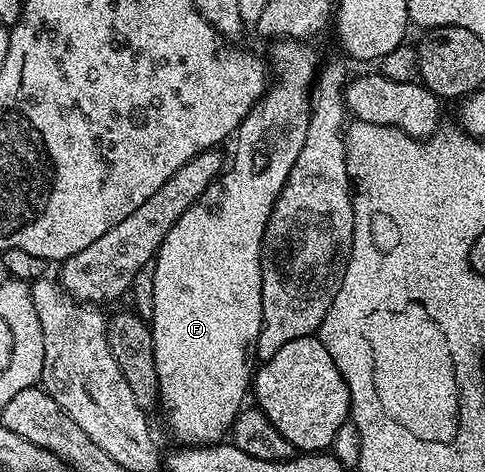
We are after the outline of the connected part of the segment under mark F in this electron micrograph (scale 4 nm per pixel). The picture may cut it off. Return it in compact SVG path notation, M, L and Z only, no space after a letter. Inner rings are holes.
M277 39L272 42L273 45L273 65L275 70L275 76L272 78L271 84L266 88L264 95L260 101L255 102L252 111L241 120L241 126L237 129L235 134L235 142L237 141L237 150L233 153L233 166L226 168L224 172L218 176L217 180L212 181L208 187L203 191L203 195L199 195L199 199L191 207L187 207L187 211L183 211L183 215L179 215L179 219L175 223L175 227L171 227L171 231L167 231L167 235L163 239L163 243L157 249L157 255L155 258L155 307L153 308L153 315L151 318L151 328L153 331L153 350L155 351L155 371L157 372L157 391L159 394L160 404L165 404L165 421L169 424L169 429L178 437L178 442L184 443L189 447L200 447L208 445L210 443L217 443L222 440L221 437L230 432L233 428L233 420L237 418L237 414L241 412L243 406L246 404L245 393L247 397L247 390L251 385L251 369L249 373L249 357L251 361L251 354L254 352L257 336L261 330L261 320L263 319L263 295L261 294L261 244L263 243L263 235L265 234L265 228L267 227L267 219L271 215L271 211L275 207L275 203L279 199L279 195L283 191L283 187L287 183L287 175L291 175L291 167L295 167L295 159L299 159L299 151L303 151L303 139L307 139L307 123L309 122L309 110L311 108L311 90L315 85L315 78L319 73L319 58L317 59L317 53L312 49L312 44L306 43L301 39Z

